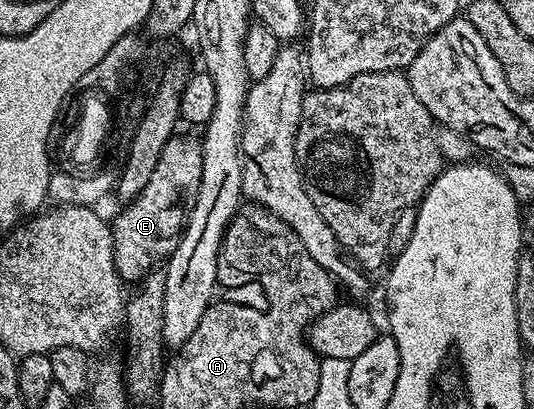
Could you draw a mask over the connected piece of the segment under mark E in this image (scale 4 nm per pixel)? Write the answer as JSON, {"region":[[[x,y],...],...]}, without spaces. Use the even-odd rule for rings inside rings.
{"region":[[[182,134],[175,135],[168,146],[164,146],[160,162],[156,162],[152,182],[148,182],[138,197],[125,205],[121,209],[122,213],[112,220],[114,265],[123,281],[141,281],[147,273],[170,259],[182,237],[190,206],[200,190],[201,177],[201,143],[197,139],[185,140]]]}

